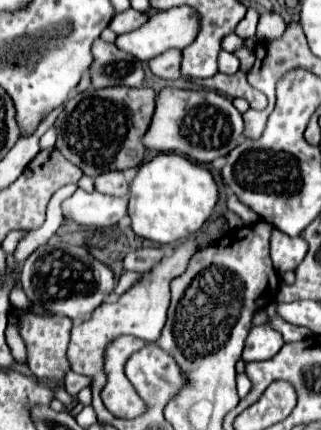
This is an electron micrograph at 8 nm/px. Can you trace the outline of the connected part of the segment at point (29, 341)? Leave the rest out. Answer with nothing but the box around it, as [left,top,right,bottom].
[18,313,72,385]

